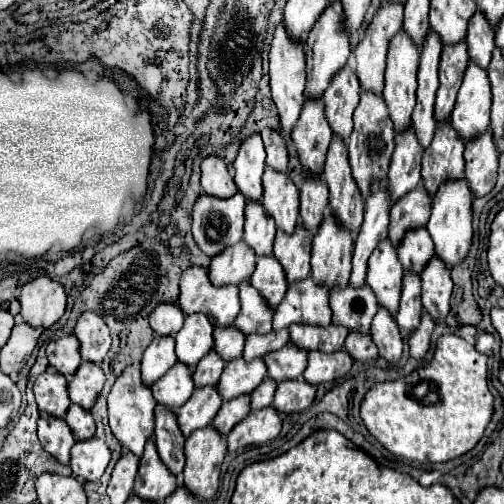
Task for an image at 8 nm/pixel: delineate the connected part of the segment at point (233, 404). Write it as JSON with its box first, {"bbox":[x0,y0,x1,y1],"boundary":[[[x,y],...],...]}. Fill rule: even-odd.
{"bbox":[212,395,250,435],"boundary":[[[250,395],[230,399],[220,407],[218,415],[212,421],[212,427],[216,427],[216,431],[220,431],[222,435],[228,435],[234,429],[234,425],[238,425],[248,413],[250,413]]]}

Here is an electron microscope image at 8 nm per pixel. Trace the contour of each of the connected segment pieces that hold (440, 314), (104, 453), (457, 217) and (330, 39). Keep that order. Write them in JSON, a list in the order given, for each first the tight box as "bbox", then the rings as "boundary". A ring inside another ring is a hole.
[{"bbox":[420,257,452,321],"boundary":[[[434,257],[422,271],[420,279],[424,311],[434,321],[446,319],[450,313],[450,295],[452,295],[452,279],[448,267],[438,257]]]},{"bbox":[72,437,110,481],"boundary":[[[92,437],[78,441],[72,449],[72,475],[84,481],[98,481],[110,463],[110,449],[100,439]]]},{"bbox":[426,179,474,267],"boundary":[[[464,179],[444,183],[438,189],[438,193],[432,201],[432,215],[430,215],[426,229],[436,245],[436,255],[448,267],[454,267],[466,259],[466,255],[470,253],[470,247],[472,247],[474,231],[472,231],[472,193],[470,193],[468,183]]]},{"bbox":[304,1,350,99],"boundary":[[[338,1],[338,3],[332,3],[326,7],[326,11],[322,13],[322,17],[318,19],[318,23],[314,25],[314,29],[310,31],[310,35],[306,39],[306,49],[304,49],[306,71],[308,71],[306,99],[322,99],[332,77],[346,65],[346,61],[350,57],[350,43],[348,43],[348,37],[344,35],[342,27],[340,27],[340,23],[342,23],[342,5]]]}]

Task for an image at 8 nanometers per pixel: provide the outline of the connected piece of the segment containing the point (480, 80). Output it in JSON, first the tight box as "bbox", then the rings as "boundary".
{"bbox":[450,63,492,143],"boundary":[[[470,63],[464,75],[464,83],[458,91],[454,113],[450,117],[452,127],[464,143],[490,129],[490,101],[492,93],[486,71],[476,63]]]}

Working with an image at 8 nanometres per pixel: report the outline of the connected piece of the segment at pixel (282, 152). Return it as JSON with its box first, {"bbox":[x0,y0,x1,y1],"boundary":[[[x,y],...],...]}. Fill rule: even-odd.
{"bbox":[262,129,288,171],"boundary":[[[264,129],[262,133],[262,141],[264,141],[264,147],[266,147],[266,165],[272,167],[274,171],[286,171],[286,165],[288,165],[288,153],[286,153],[286,143],[284,139],[272,131],[272,129]]]}

